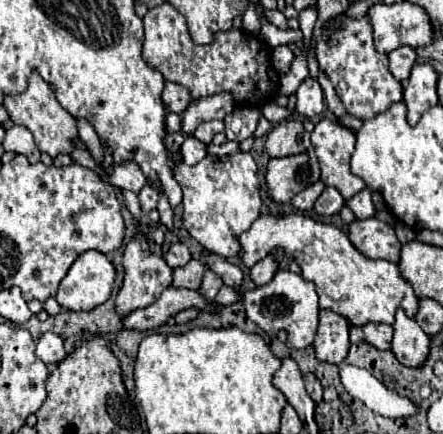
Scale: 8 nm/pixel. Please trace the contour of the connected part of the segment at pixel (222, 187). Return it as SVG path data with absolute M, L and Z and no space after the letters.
M235 153L225 157L207 155L203 163L175 167L175 179L183 187L183 227L209 251L221 257L239 257L239 235L247 231L261 211L257 165L251 153Z

